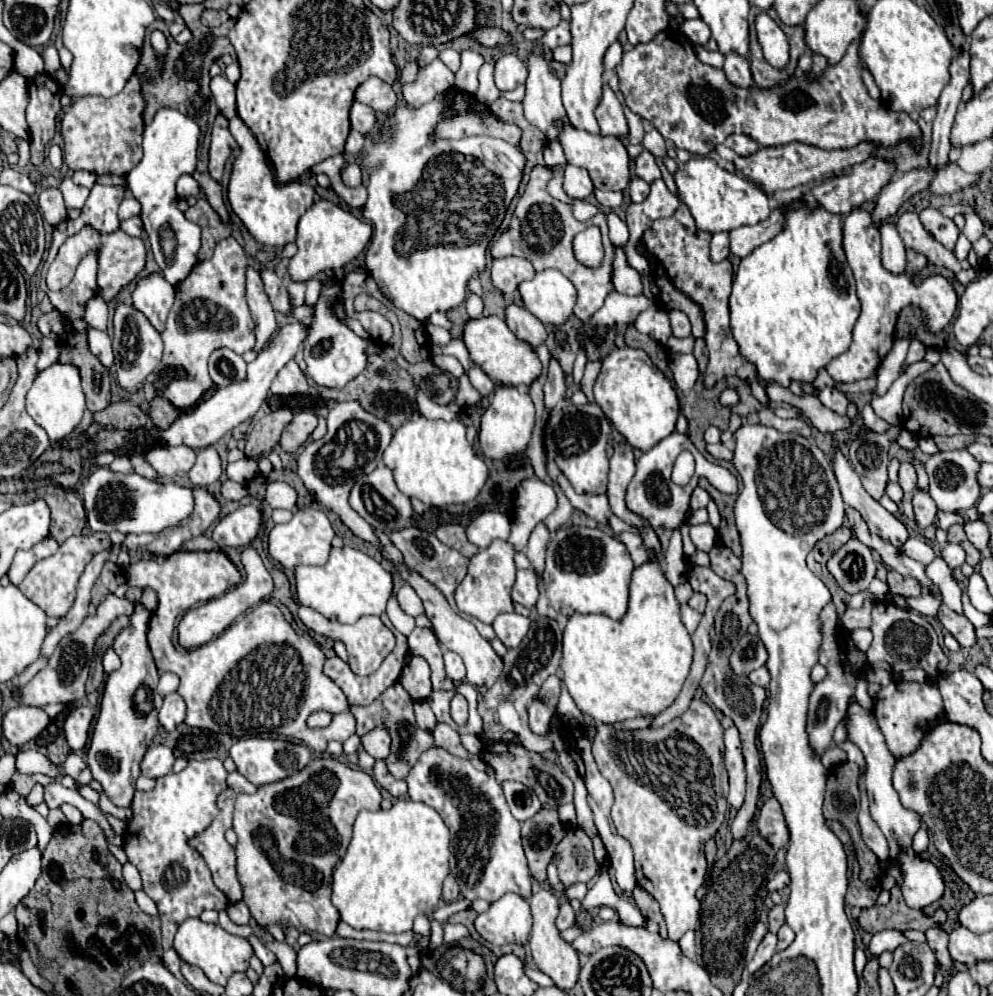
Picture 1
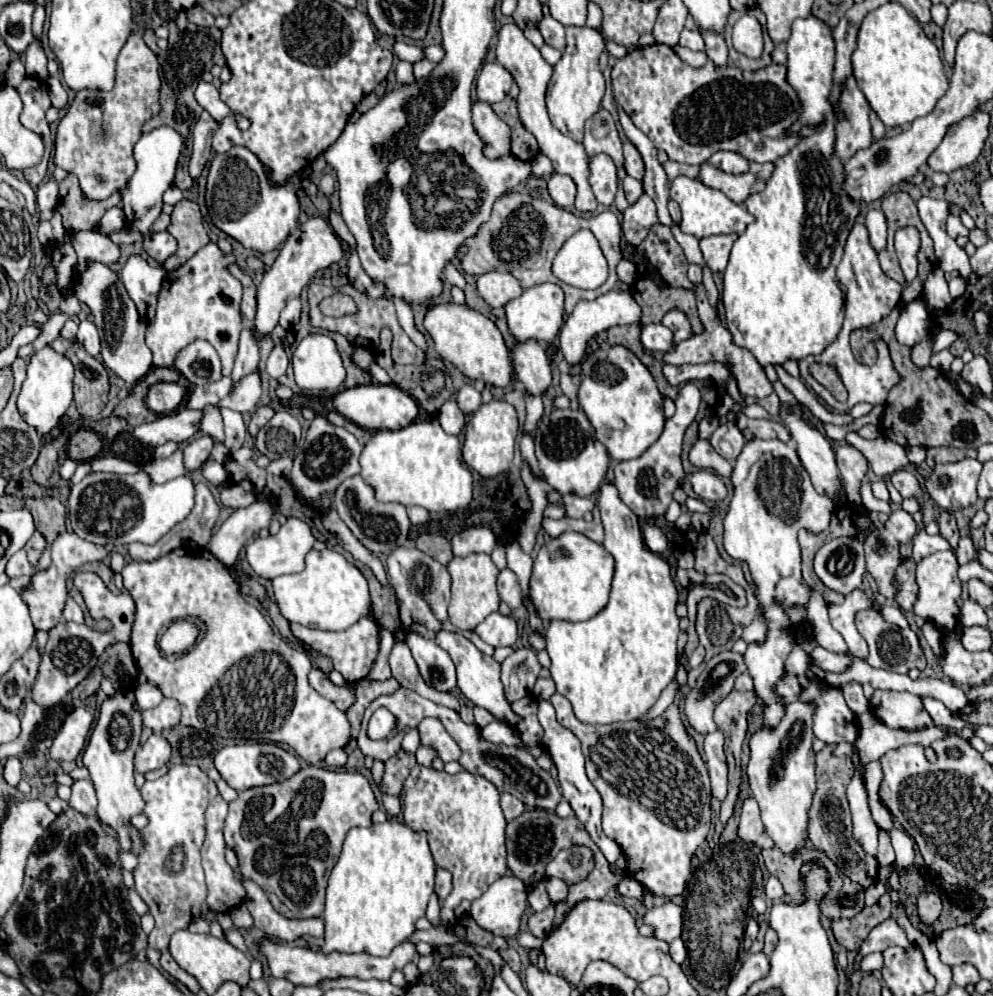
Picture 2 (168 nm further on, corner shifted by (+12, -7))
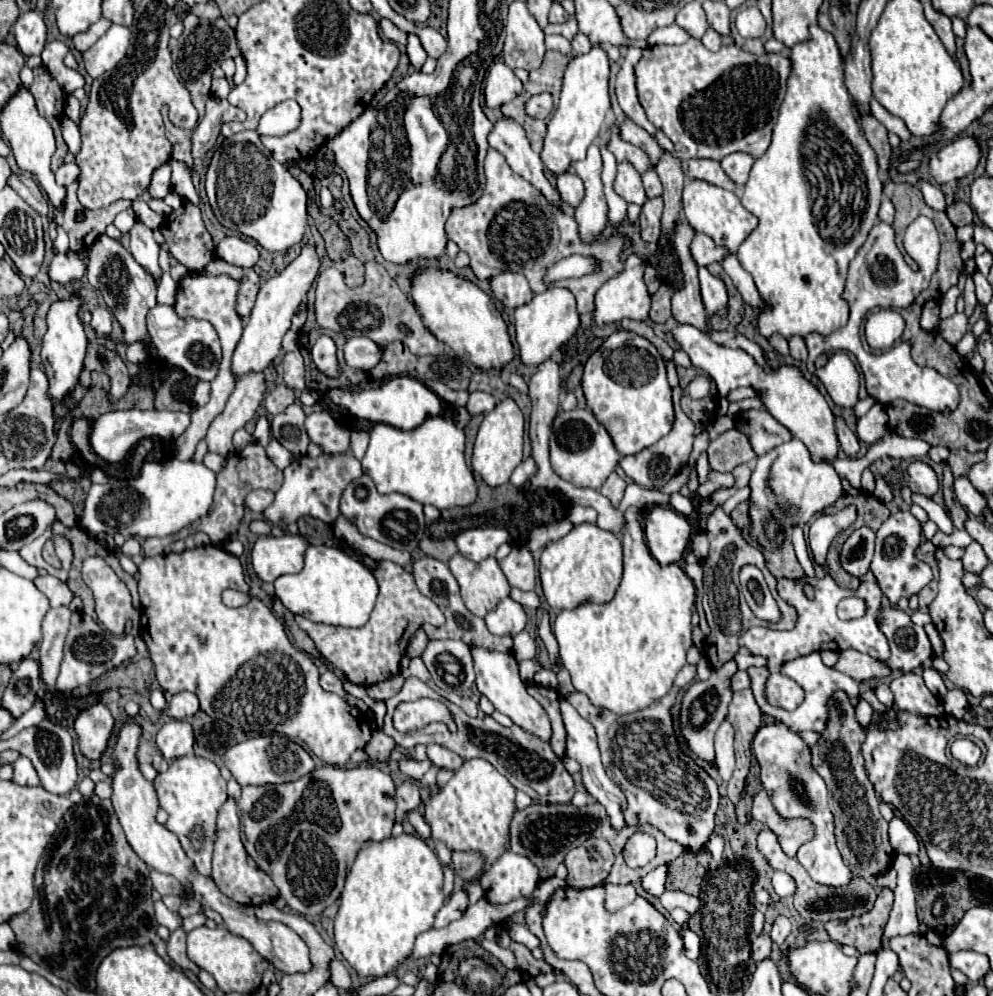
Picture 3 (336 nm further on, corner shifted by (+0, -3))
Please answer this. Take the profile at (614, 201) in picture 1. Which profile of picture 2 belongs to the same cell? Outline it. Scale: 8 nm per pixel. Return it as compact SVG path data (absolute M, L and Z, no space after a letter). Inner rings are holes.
M504 24L498 30L498 46L496 46L496 60L498 64L502 64L516 80L516 84L520 86L520 96L518 96L518 110L520 110L520 120L522 124L536 136L538 144L540 144L540 152L546 154L554 166L554 172L560 174L568 174L574 184L578 186L578 194L576 194L576 210L578 212L594 212L596 210L596 198L592 194L592 188L588 184L588 174L590 174L590 166L588 166L588 154L584 152L582 144L576 144L572 138L564 136L560 130L556 130L548 118L546 112L546 104L544 104L544 94L548 88L548 82L552 78L552 66L540 56L540 50L524 36L524 32L514 24Z

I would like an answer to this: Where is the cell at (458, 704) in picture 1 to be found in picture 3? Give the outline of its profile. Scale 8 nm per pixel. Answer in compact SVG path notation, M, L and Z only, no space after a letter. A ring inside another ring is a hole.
M408 678L406 684L402 686L402 690L388 698L386 700L386 716L384 716L384 726L382 726L382 732L390 738L394 738L394 742L400 746L400 748L414 748L416 744L428 744L428 742L440 742L442 746L448 746L450 750L454 750L460 758L464 760L472 760L472 758L484 758L488 760L498 772L504 772L508 774L510 778L526 784L528 788L532 788L542 800L548 800L550 804L568 804L574 796L574 780L572 776L566 772L566 768L562 766L562 762L558 760L558 756L552 752L552 748L542 742L538 736L534 734L528 734L526 730L522 730L520 726L512 726L512 728L504 728L500 726L492 716L476 716L476 718L470 718L464 710L460 710L456 704L448 702L446 698L442 698L440 694L436 694L432 688L428 688L422 680L418 678ZM418 698L434 698L434 700L440 700L448 706L448 710L452 712L452 718L458 726L458 732L456 734L450 734L446 724L438 722L434 726L428 726L428 728L422 728L422 730L416 730L416 732L410 732L410 734L400 734L394 730L392 726L392 714L394 714L394 708L400 704L400 702L406 702L406 700L418 700Z

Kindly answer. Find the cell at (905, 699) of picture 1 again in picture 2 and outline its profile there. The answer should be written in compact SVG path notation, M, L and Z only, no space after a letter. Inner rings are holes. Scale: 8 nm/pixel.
M876 690L870 700L870 710L888 728L914 730L918 726L932 724L932 718L924 710L920 698L910 692Z

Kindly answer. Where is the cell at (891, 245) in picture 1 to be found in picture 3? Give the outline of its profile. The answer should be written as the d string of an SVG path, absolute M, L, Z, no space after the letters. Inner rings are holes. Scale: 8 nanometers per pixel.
M886 196L882 198L882 206L880 206L880 212L878 212L878 218L882 222L886 222L886 224L894 222L894 206L892 206L892 202Z

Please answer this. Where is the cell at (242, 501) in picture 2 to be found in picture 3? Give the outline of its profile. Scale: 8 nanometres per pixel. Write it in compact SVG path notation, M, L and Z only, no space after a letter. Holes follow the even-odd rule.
M252 490L244 502L250 510L260 514L272 502L272 498L274 498L274 492L270 492L270 490Z

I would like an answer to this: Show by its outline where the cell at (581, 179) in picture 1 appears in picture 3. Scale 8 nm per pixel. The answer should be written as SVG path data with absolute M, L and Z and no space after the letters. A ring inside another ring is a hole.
M568 170L558 176L558 194L568 206L576 208L584 198L584 182L580 180L578 174Z

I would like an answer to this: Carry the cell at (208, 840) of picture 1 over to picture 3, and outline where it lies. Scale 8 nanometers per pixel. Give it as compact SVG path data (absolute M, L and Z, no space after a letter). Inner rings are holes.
M228 798L218 812L218 836L216 836L214 858L212 858L212 880L216 882L218 890L226 898L230 898L238 904L246 904L246 906L258 906L262 902L274 902L278 896L278 890L276 890L274 882L270 880L270 876L248 862L246 848L240 840L238 806L236 806L234 798Z

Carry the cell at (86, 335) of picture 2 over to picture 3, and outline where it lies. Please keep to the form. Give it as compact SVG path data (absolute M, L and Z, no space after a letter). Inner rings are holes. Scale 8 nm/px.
M102 306L94 308L90 326L96 330L96 334L110 336L110 332L112 332L112 316L110 316L110 312L106 308L102 308Z

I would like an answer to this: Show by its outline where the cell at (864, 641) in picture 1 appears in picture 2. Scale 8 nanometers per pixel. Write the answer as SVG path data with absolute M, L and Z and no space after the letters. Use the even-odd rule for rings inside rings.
M816 646L812 652L810 652L810 658L812 658L812 664L822 668L822 670L830 670L830 672L842 672L850 666L850 656L846 654L834 654L834 652L826 652L822 646Z

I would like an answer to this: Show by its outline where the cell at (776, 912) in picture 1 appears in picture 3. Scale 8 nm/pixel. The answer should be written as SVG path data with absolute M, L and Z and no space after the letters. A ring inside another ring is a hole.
M769 935L755 937L750 942L751 958L755 962L759 962L762 958L767 958L772 952L772 940Z

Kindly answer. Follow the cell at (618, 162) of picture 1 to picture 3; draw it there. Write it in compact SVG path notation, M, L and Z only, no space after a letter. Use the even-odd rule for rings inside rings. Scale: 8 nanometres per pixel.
M618 162L614 192L618 196L622 196L626 202L634 202L640 206L646 202L646 194L644 194L642 182L640 182L640 174L634 170L634 166L630 162Z

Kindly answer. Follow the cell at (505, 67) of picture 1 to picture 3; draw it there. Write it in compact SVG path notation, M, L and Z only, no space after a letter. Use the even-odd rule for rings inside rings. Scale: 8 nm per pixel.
M494 62L486 76L484 100L488 108L500 108L522 92L522 82L504 62Z

